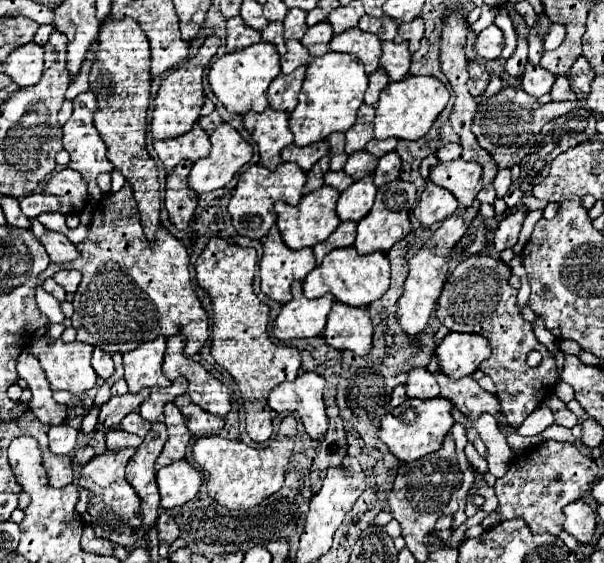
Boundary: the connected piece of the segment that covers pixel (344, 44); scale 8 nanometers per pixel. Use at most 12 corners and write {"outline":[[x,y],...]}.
{"outline":[[359,27],[335,35],[329,49],[355,55],[367,75],[379,67],[381,39]]}

